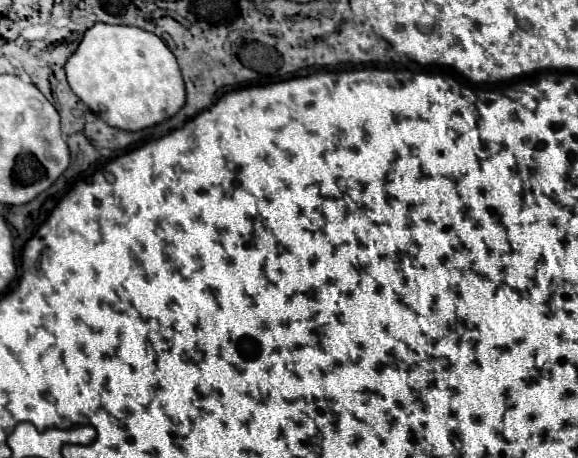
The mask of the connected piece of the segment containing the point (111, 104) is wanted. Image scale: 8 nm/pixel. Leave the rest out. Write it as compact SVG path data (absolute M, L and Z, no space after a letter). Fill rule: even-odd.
M95 24L65 64L71 90L109 126L137 132L175 116L185 104L185 84L165 42L135 26Z

